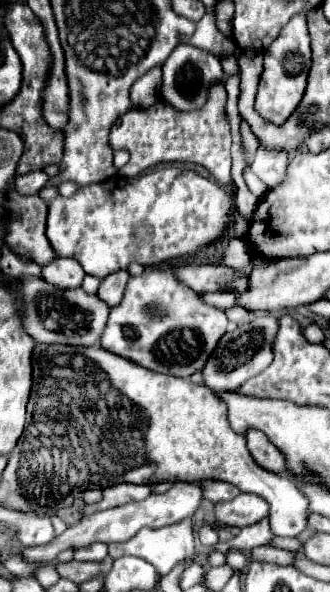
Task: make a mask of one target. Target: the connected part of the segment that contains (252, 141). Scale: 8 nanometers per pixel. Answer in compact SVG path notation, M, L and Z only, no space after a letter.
M242 119L240 124L240 133L246 153L246 168L254 162L255 153L258 146L256 137L252 134L252 131L248 123Z

